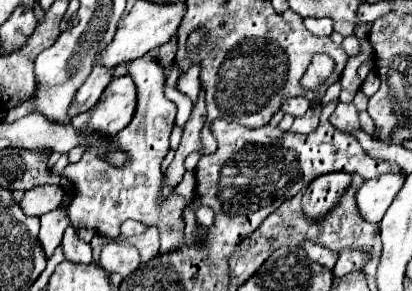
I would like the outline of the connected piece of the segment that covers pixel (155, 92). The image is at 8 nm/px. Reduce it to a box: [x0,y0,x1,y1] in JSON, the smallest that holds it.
[60,55,186,251]

